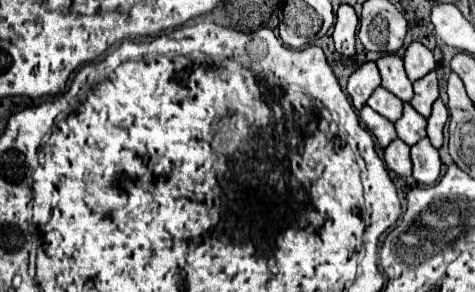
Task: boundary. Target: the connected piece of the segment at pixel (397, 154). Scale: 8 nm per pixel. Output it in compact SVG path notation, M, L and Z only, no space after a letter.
M395 139L385 149L385 163L387 167L397 173L399 177L411 175L411 159L409 159L409 145L405 145L401 139Z

